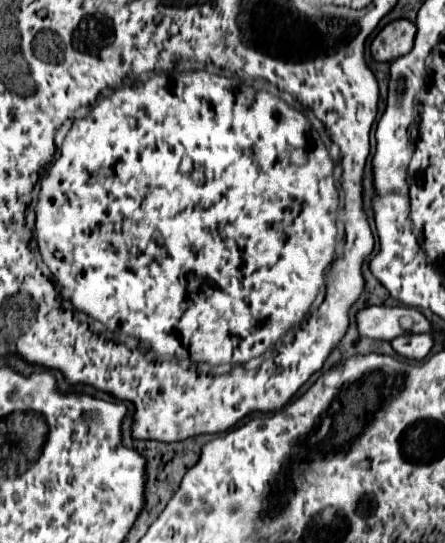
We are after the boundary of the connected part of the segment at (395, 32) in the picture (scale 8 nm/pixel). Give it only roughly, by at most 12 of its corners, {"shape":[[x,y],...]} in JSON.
{"shape":[[409,20],[387,24],[371,42],[375,62],[405,56],[415,38]]}

